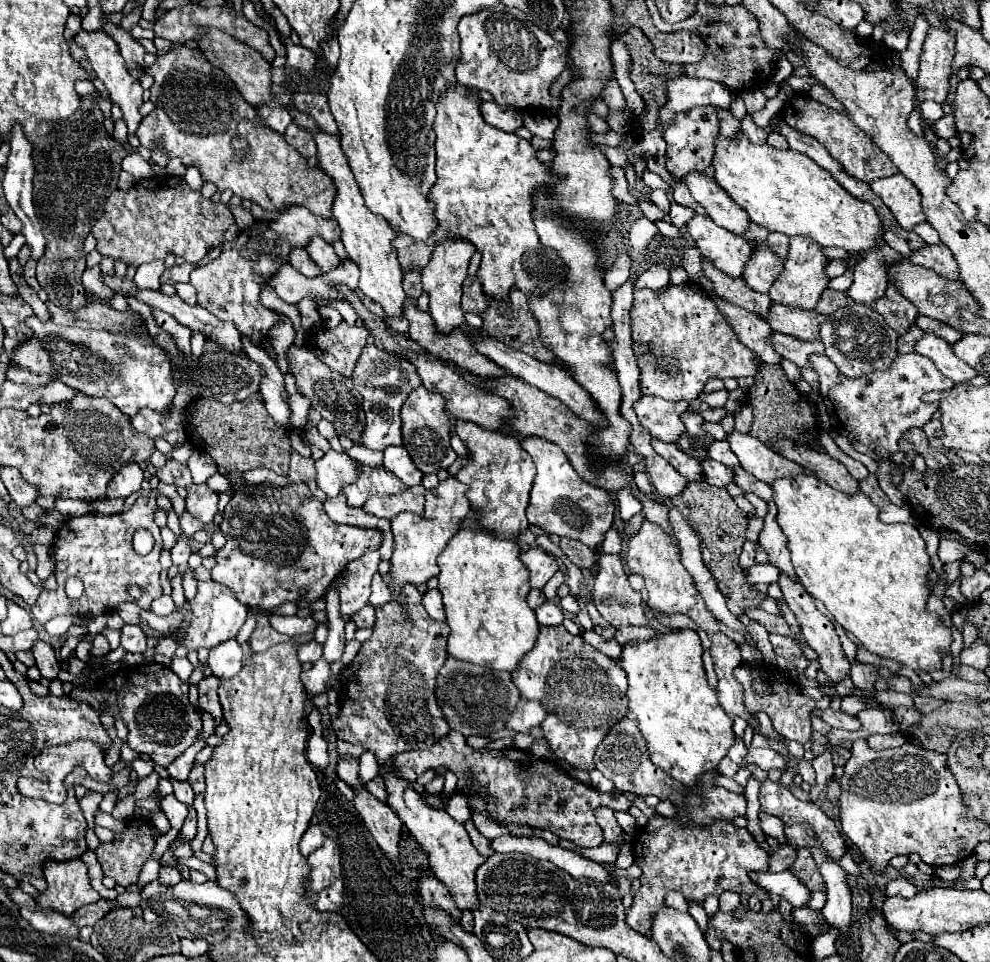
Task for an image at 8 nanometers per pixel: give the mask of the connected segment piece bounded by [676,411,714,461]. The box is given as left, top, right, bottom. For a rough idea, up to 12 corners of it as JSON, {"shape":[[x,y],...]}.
{"shape":[[692,411],[682,415],[686,437],[676,443],[688,455],[706,459],[714,437],[702,429],[704,419]]}

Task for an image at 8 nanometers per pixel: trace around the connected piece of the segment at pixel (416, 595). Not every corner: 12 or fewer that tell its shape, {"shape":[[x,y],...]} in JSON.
{"shape":[[414,585],[340,673],[338,739],[386,763],[444,735],[450,627]]}

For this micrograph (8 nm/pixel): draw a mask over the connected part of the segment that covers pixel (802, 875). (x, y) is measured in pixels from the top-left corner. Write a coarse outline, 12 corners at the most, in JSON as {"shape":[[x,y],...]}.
{"shape":[[806,847],[790,871],[810,891],[824,891],[824,879]]}

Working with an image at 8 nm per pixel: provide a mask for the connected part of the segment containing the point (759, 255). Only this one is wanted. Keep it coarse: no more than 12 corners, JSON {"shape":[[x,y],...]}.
{"shape":[[756,241],[756,253],[746,263],[744,279],[750,289],[768,293],[782,261]]}

